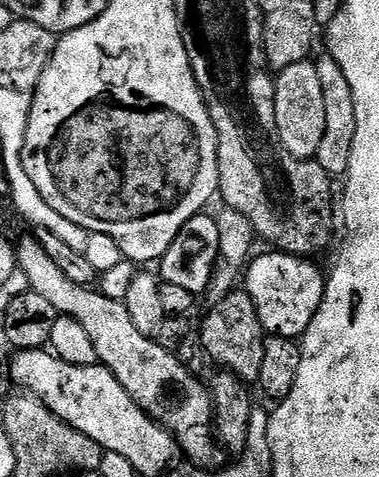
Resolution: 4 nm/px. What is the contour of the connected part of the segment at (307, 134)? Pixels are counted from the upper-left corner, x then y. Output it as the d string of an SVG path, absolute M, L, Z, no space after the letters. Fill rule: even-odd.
M308 59L278 70L275 77L275 118L281 143L300 159L316 156L321 139L325 139L325 95L318 64Z

